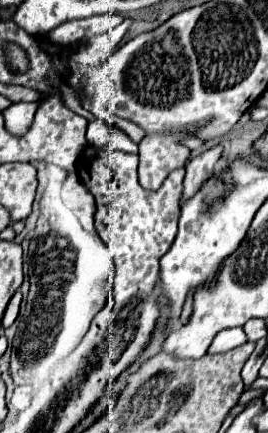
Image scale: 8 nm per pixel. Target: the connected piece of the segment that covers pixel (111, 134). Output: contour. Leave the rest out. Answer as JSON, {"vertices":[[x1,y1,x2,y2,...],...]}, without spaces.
{"vertices":[[95,119,89,123,87,141,95,147,111,147,125,153,138,154,138,144,133,143,123,131,109,127,103,119]]}

